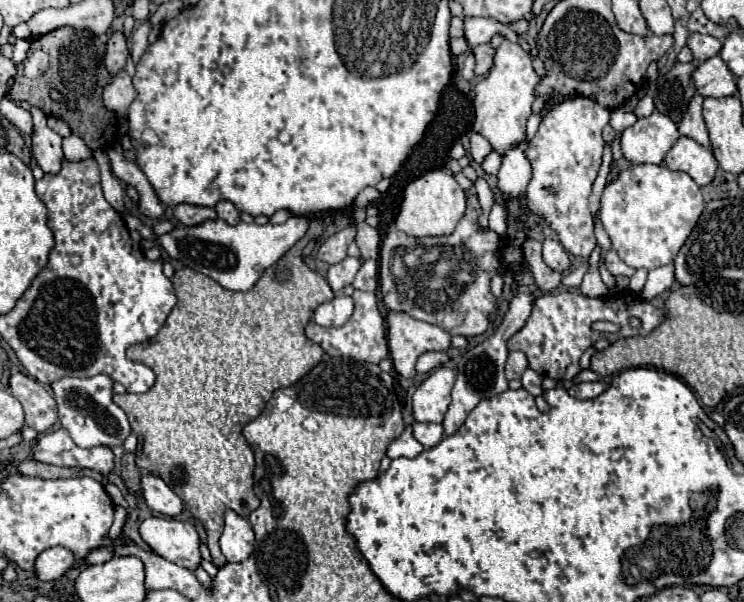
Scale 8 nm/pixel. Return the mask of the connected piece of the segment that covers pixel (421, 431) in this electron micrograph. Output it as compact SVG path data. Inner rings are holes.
M416 421L412 425L412 433L426 449L430 449L432 445L438 445L442 441L442 437L444 437L444 429L438 423L418 423Z

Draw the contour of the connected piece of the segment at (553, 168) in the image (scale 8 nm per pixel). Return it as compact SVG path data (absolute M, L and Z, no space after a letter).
M588 97L564 99L544 113L526 149L526 159L532 165L532 177L526 187L528 209L544 217L546 223L558 231L560 243L568 253L584 259L590 257L596 245L588 197L602 163L602 129L608 125L608 119L610 111Z

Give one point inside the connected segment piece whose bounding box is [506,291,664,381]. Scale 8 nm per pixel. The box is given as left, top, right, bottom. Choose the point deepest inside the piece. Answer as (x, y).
(557, 332)

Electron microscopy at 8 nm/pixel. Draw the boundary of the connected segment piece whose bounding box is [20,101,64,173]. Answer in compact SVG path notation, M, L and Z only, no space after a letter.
M20 103L24 109L28 109L32 113L34 119L34 133L32 133L32 157L38 161L38 165L42 167L44 173L58 173L60 165L62 165L62 137L58 133L54 133L48 125L46 125L46 115L32 107L30 103Z

